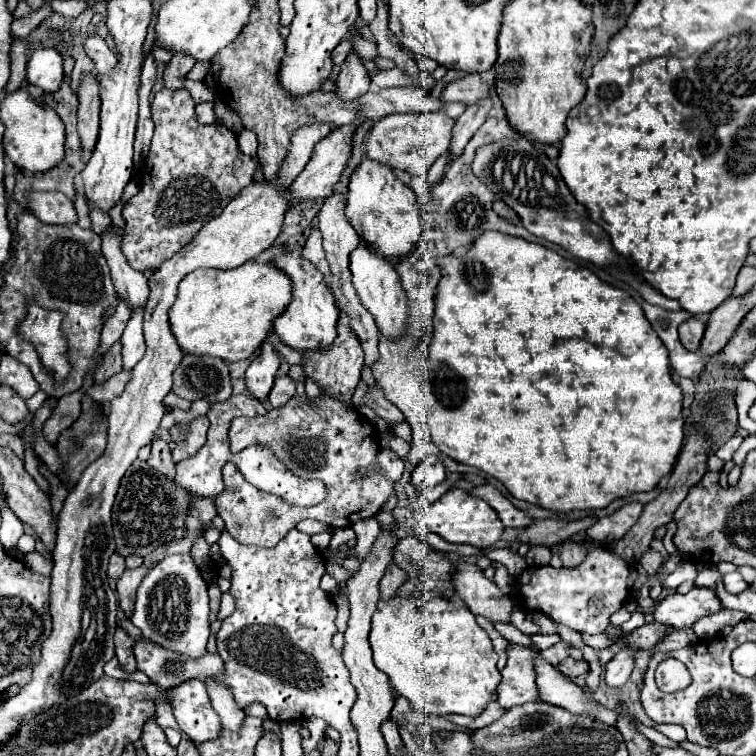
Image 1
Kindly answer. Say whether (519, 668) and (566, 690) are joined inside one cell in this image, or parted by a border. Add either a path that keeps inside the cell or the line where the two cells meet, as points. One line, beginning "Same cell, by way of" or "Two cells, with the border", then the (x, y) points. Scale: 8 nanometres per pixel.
Two cells, with the border (537, 653), (534, 656), (534, 658), (531, 659), (531, 663), (534, 667), (534, 676), (536, 676), (536, 684), (538, 687), (538, 700)

